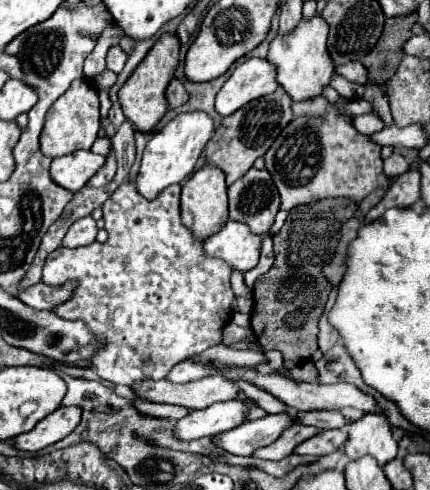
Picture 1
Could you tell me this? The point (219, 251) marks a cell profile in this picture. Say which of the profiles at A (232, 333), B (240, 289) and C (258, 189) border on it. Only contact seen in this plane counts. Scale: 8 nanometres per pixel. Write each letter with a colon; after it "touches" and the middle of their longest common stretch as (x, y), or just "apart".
A: apart
B: touches (238, 270)
C: touches (248, 227)

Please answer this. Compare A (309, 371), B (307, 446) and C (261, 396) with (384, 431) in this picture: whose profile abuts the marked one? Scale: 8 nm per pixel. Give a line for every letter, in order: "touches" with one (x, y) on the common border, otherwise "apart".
A: apart
B: touches (346, 439)
C: apart

